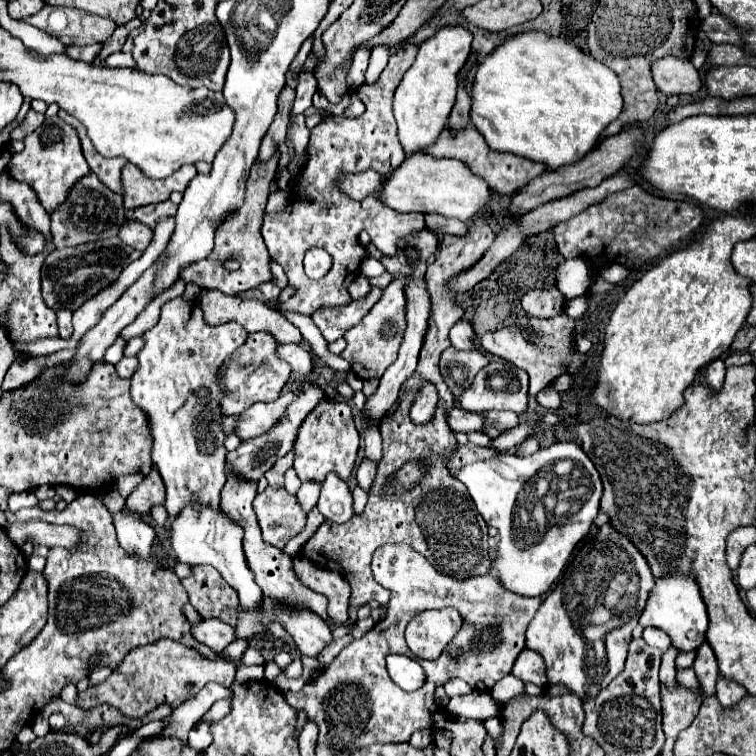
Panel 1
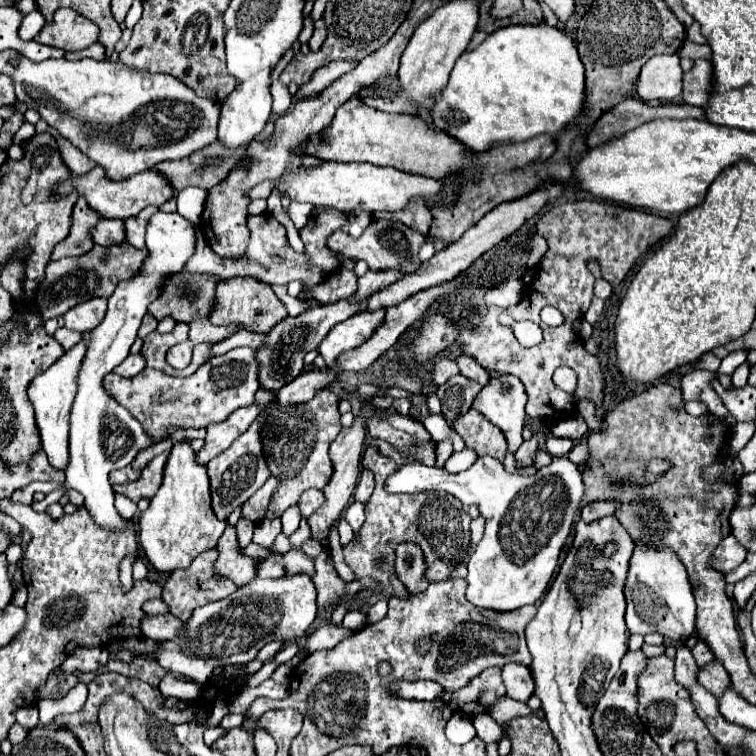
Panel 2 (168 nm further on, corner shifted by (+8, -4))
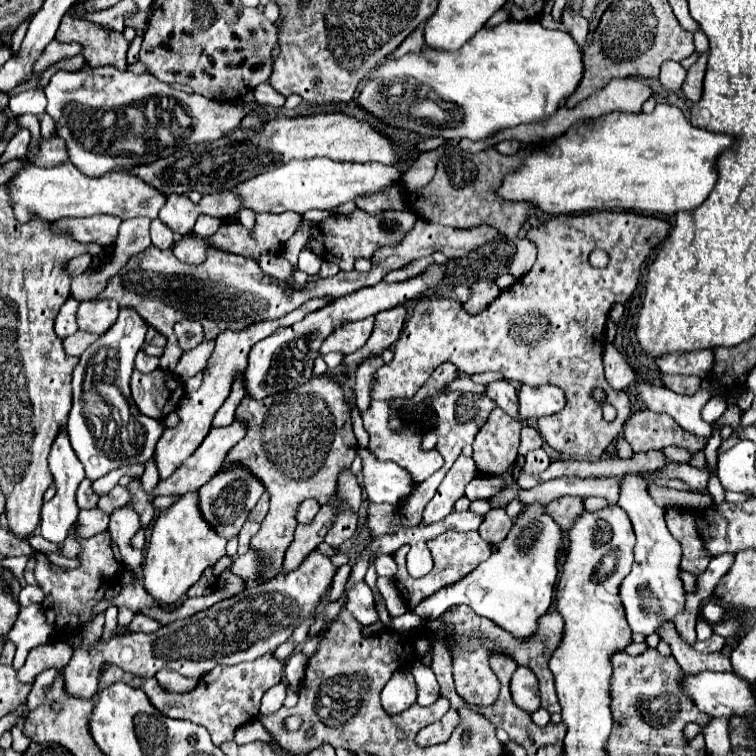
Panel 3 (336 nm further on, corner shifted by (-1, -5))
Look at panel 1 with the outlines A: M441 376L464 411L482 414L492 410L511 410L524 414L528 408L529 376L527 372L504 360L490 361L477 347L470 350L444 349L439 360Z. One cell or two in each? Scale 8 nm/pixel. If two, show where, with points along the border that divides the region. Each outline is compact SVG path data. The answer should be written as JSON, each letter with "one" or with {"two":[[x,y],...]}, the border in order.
{"A":{"two":[[490,362],[473,377],[473,381],[457,400]]}}

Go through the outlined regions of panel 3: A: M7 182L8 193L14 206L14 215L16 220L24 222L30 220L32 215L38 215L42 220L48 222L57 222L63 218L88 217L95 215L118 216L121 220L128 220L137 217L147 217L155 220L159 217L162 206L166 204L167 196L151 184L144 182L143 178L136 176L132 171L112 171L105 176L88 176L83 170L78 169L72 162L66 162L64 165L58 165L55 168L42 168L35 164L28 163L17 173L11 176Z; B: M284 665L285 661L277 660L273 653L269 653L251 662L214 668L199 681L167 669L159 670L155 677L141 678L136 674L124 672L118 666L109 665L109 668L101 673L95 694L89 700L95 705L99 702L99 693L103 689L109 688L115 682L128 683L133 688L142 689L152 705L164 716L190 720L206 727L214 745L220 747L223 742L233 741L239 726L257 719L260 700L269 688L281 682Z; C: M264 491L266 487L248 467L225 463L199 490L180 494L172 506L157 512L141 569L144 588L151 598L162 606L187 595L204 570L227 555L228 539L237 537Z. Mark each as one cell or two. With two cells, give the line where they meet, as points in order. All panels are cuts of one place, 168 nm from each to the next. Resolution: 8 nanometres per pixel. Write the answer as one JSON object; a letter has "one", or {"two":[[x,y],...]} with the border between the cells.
{"A":"one","B":{"two":[[155,676],[159,685],[168,691],[190,691],[198,681]]},"C":{"two":[[199,490],[199,509],[203,517],[216,532],[227,539]]}}

